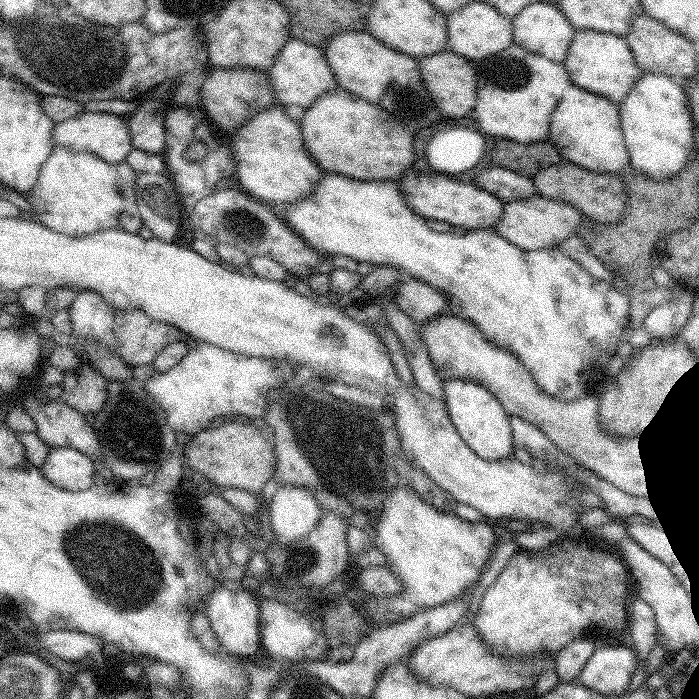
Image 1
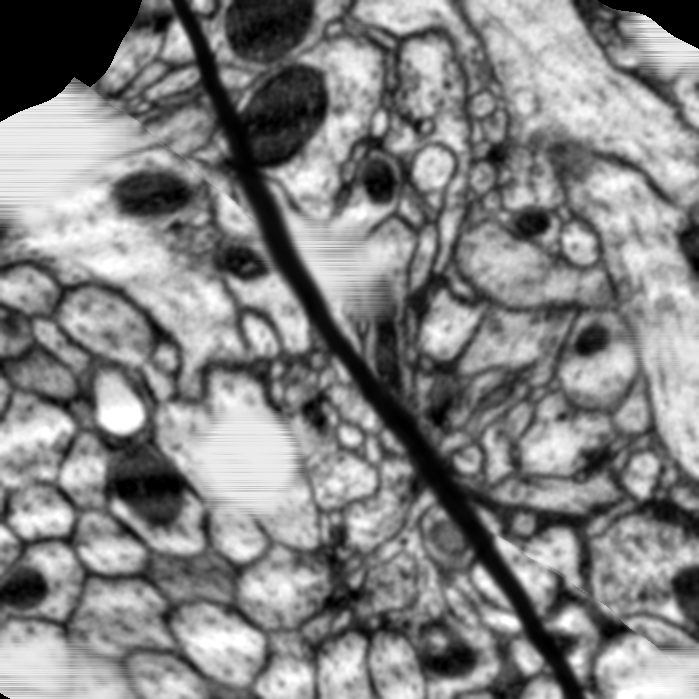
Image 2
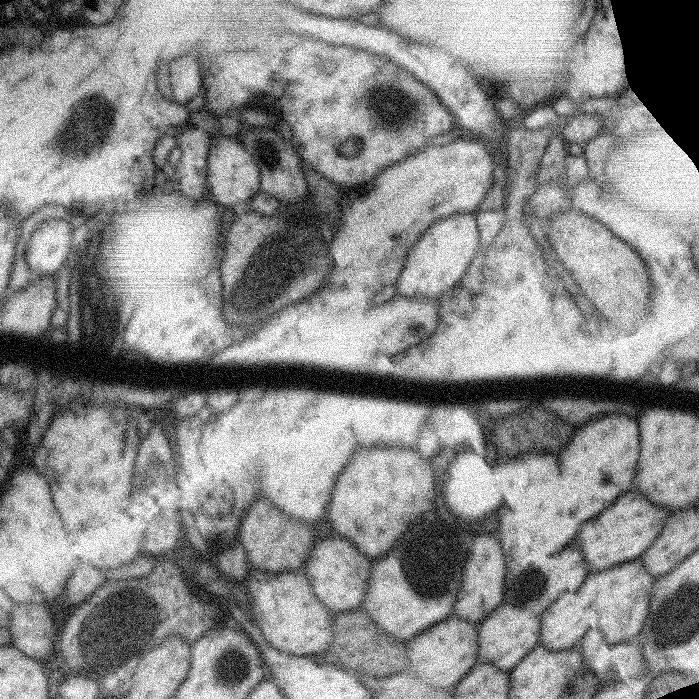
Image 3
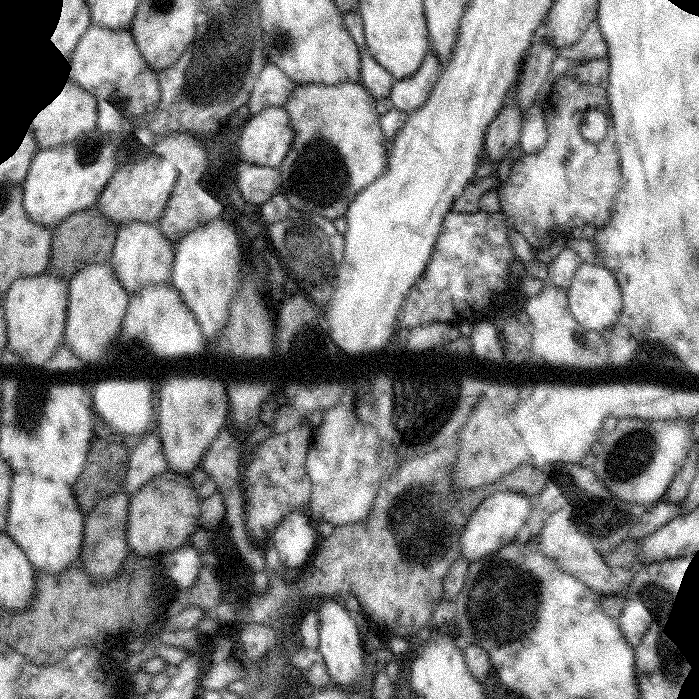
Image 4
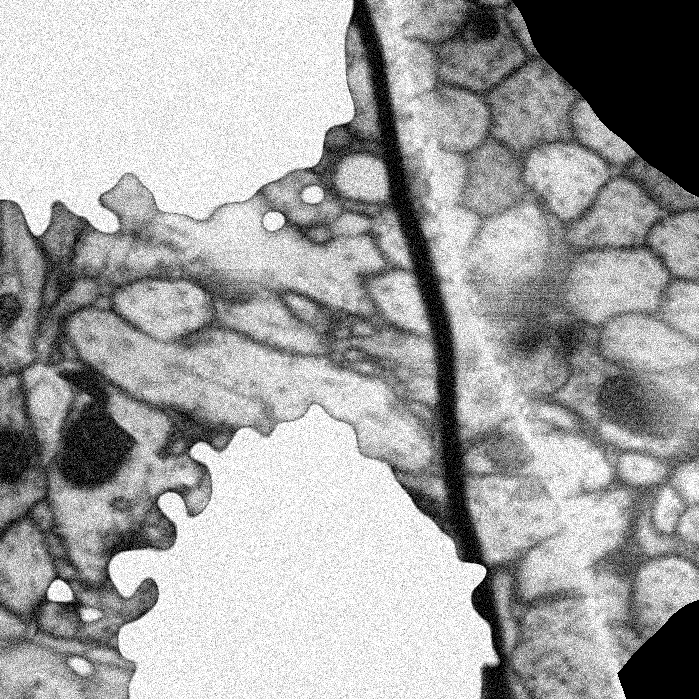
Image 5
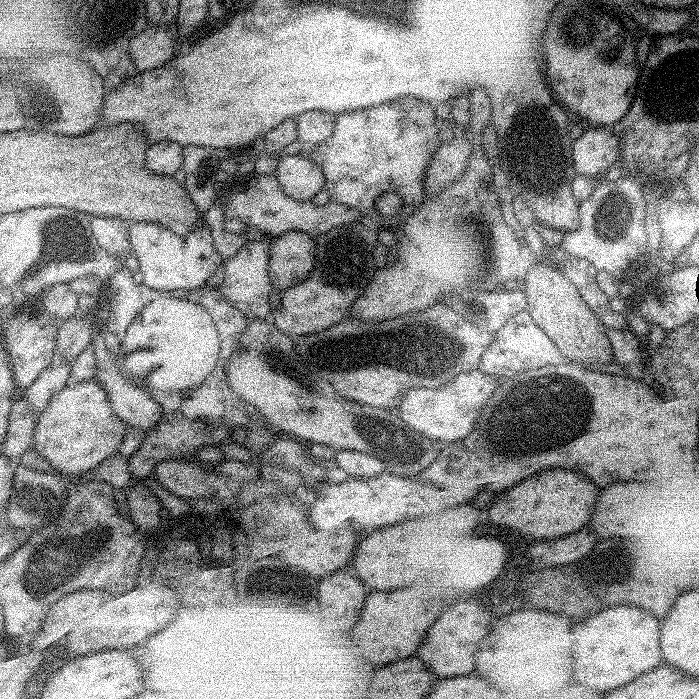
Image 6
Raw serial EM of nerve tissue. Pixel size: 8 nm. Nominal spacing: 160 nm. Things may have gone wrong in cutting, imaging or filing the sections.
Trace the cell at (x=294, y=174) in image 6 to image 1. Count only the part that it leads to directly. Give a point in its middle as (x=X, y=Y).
(x=292, y=512)

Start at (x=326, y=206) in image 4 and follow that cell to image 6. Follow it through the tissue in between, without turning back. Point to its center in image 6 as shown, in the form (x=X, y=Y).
(x=74, y=431)

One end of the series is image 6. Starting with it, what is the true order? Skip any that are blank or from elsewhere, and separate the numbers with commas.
6, 2, 5, 3, 1, 4

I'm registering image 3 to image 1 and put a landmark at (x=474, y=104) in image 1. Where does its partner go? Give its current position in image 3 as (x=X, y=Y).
(x=490, y=561)

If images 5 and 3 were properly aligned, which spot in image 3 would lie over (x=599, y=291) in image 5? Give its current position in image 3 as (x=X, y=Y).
(x=226, y=648)

